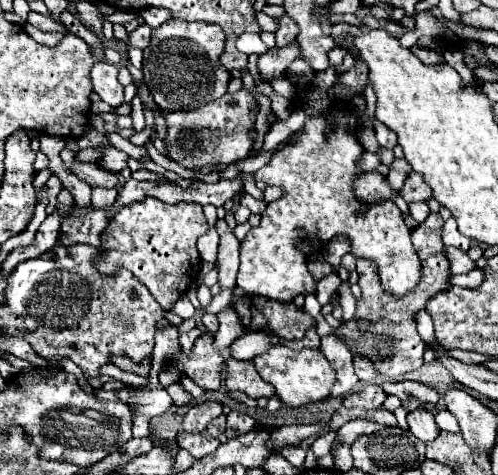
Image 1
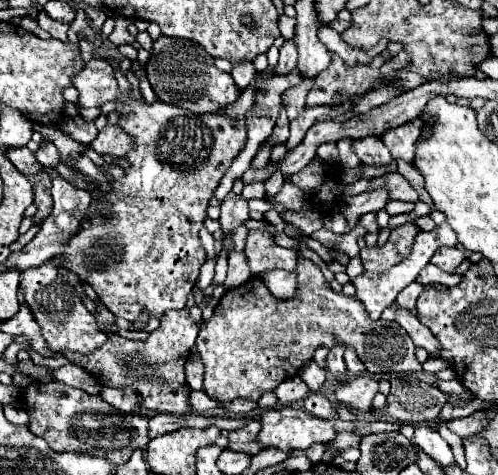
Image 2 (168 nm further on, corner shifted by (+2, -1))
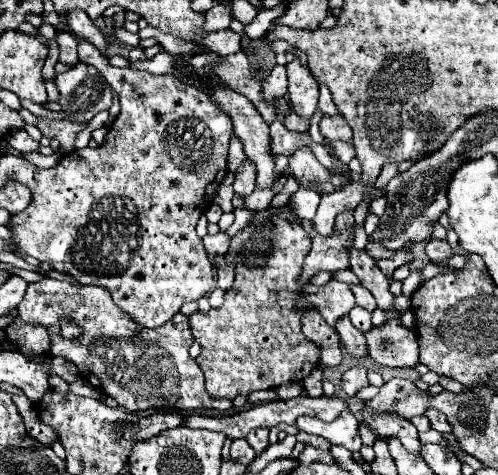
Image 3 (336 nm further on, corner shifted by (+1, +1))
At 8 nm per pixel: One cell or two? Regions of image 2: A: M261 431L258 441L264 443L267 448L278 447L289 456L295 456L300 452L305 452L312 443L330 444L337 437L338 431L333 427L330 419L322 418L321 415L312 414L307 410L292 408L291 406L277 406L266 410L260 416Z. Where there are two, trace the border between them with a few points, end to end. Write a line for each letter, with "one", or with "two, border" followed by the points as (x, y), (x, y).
A: one

